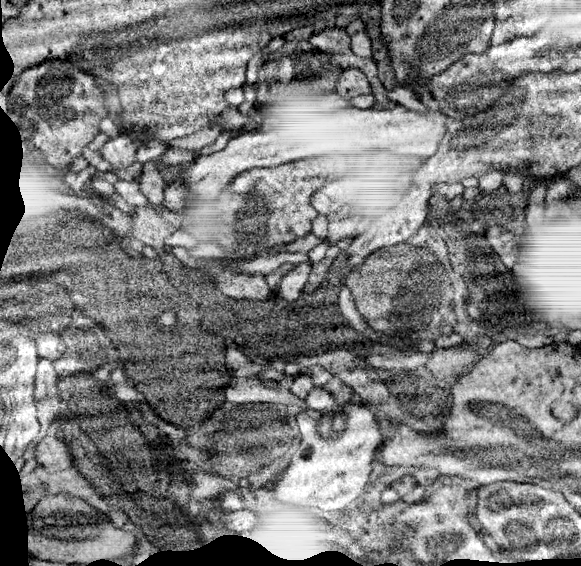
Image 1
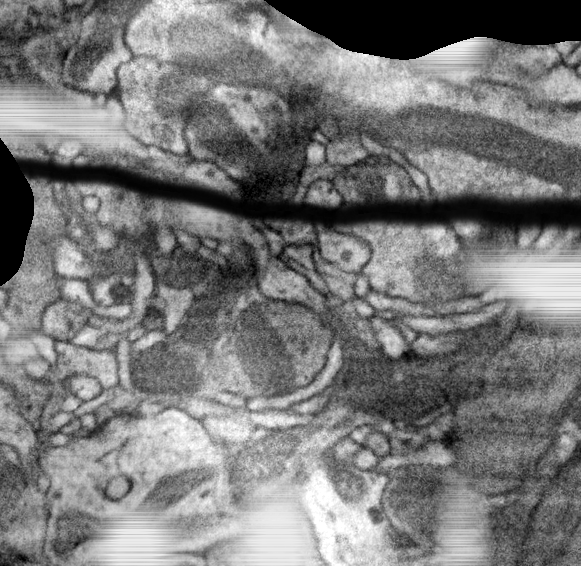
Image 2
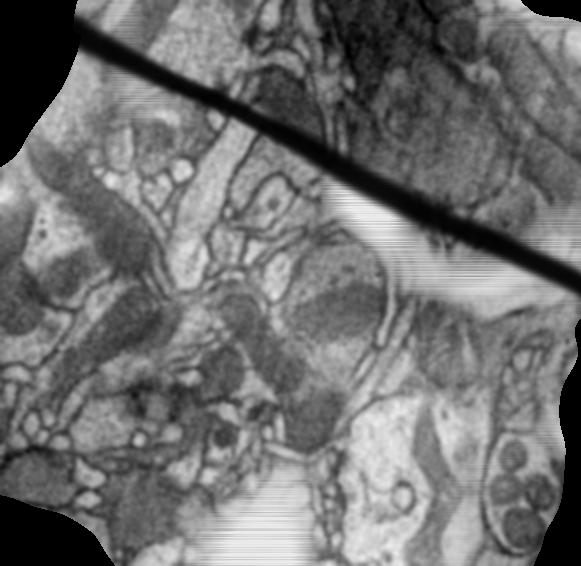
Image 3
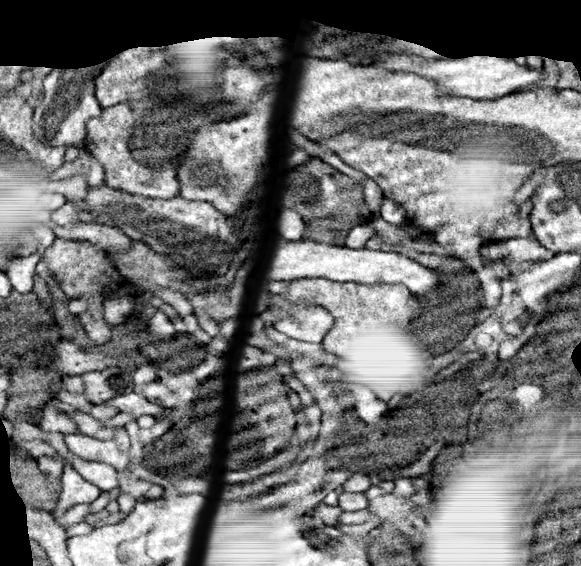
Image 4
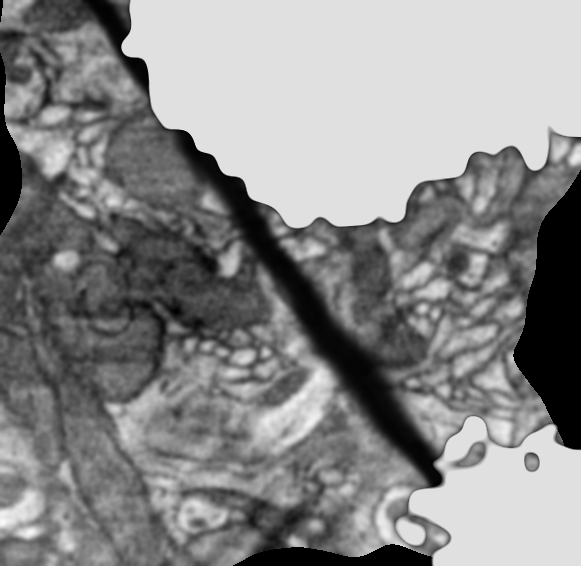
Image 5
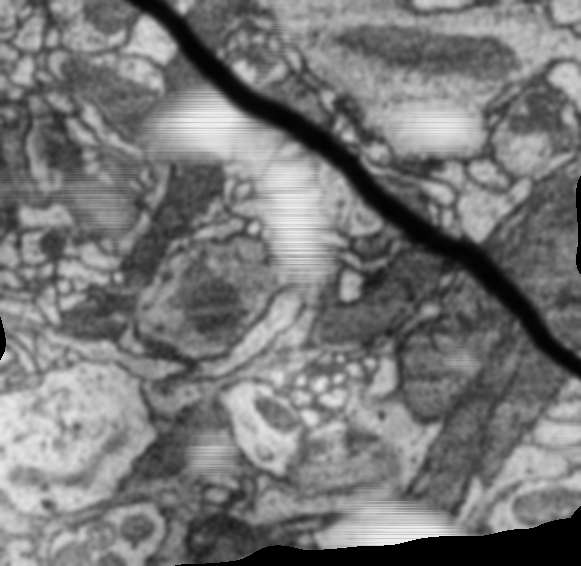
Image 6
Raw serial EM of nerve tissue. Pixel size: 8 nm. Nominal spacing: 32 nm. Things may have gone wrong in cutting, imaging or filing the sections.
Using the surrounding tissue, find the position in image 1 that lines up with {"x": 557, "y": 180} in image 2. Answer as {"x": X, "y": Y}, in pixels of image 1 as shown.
{"x": 119, "y": 59}

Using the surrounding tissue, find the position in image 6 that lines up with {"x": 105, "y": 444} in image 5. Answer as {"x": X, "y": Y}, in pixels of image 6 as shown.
{"x": 439, "y": 466}

